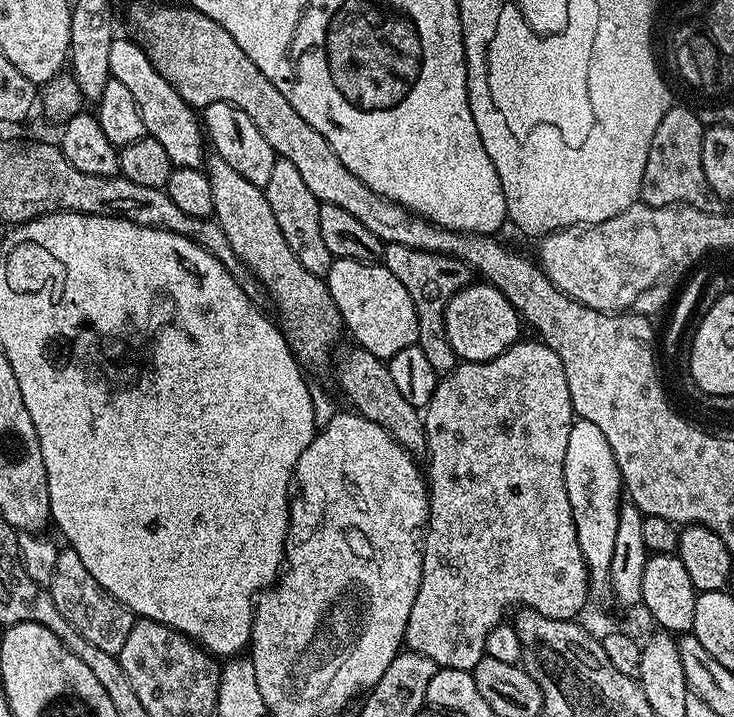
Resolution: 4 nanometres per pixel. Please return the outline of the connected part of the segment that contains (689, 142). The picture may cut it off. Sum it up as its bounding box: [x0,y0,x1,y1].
[640,106,714,210]

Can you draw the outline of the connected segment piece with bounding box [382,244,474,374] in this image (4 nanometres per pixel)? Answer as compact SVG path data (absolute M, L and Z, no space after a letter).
M397 244L384 245L384 267L406 286L406 294L414 302L414 310L418 314L418 343L422 354L430 361L430 366L438 374L447 374L456 367L458 357L453 352L450 342L446 338L446 306L448 300L454 298L463 288L473 283L474 273L456 256L434 254L426 250L410 250L410 246Z

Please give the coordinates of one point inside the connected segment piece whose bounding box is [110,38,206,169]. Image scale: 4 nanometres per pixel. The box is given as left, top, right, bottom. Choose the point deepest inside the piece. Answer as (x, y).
(174, 124)

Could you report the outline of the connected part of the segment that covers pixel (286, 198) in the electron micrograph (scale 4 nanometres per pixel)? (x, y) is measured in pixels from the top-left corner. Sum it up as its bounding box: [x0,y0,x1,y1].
[263,158,334,277]

